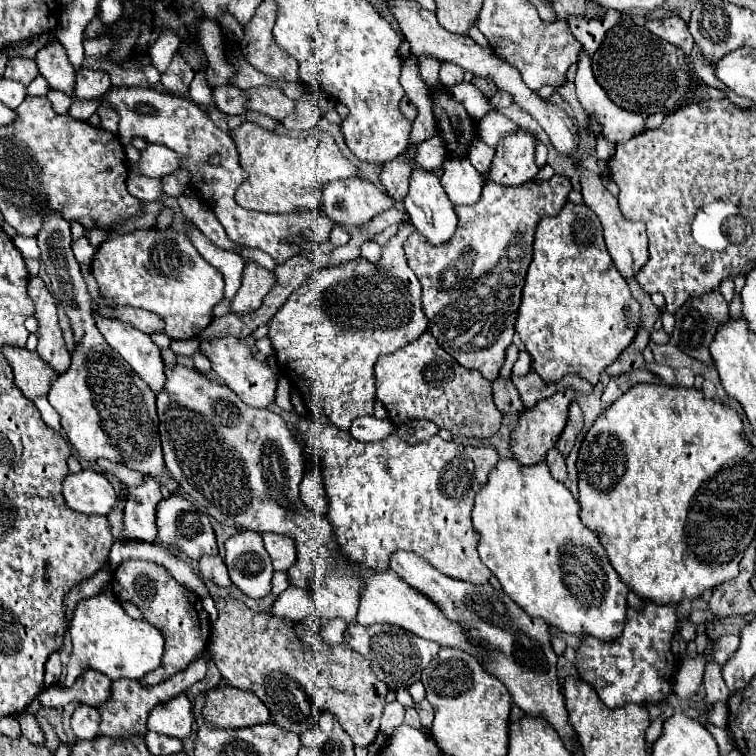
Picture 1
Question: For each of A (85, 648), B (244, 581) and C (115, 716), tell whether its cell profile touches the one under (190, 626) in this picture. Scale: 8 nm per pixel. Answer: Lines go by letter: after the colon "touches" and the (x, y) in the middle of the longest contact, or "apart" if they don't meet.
A: touches (164, 645)
B: apart
C: touches (170, 676)

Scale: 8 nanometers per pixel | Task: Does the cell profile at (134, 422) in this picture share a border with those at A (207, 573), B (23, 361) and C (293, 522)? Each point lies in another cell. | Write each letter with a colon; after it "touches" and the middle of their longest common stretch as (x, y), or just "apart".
A: apart
B: touches (50, 384)
C: touches (159, 434)

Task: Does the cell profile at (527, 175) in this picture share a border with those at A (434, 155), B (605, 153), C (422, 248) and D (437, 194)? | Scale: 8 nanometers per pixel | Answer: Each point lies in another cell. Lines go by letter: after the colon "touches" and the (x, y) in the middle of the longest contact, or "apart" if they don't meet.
A: apart
B: apart
C: touches (508, 184)
D: apart

